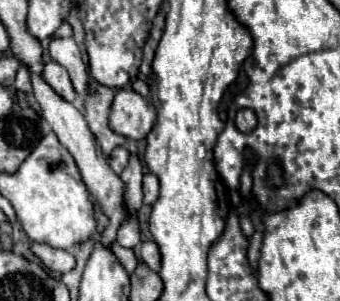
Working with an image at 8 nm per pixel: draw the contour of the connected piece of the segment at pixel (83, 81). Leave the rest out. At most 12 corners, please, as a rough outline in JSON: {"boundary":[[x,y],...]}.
{"boundary":[[53,37],[49,55],[69,71],[75,91],[89,91],[73,37]]}

